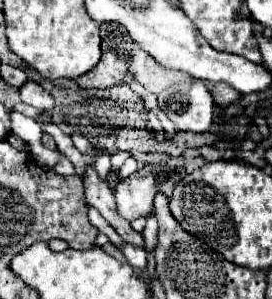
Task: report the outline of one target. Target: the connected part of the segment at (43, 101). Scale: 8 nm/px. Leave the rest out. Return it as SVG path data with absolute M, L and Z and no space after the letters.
M29 80L29 82L19 90L19 94L21 94L21 100L23 100L25 104L37 108L39 112L51 112L51 110L53 110L53 98L51 98L51 94L49 94L41 84L37 84L37 82L31 82L31 80Z

